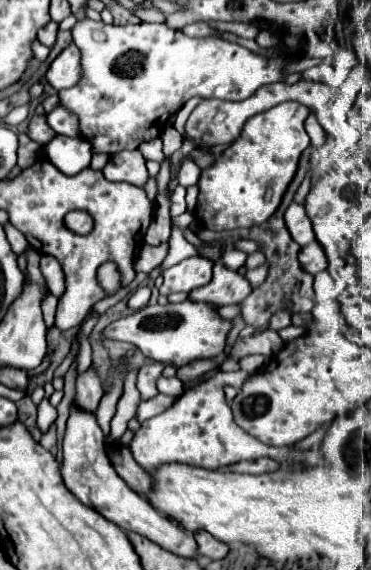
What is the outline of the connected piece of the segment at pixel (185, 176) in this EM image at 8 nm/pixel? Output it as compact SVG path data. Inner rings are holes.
M192 160L184 162L184 164L182 164L182 168L180 168L178 184L188 188L188 186L194 186L194 184L198 182L198 178L200 178L200 168L196 166L196 162L192 162Z

